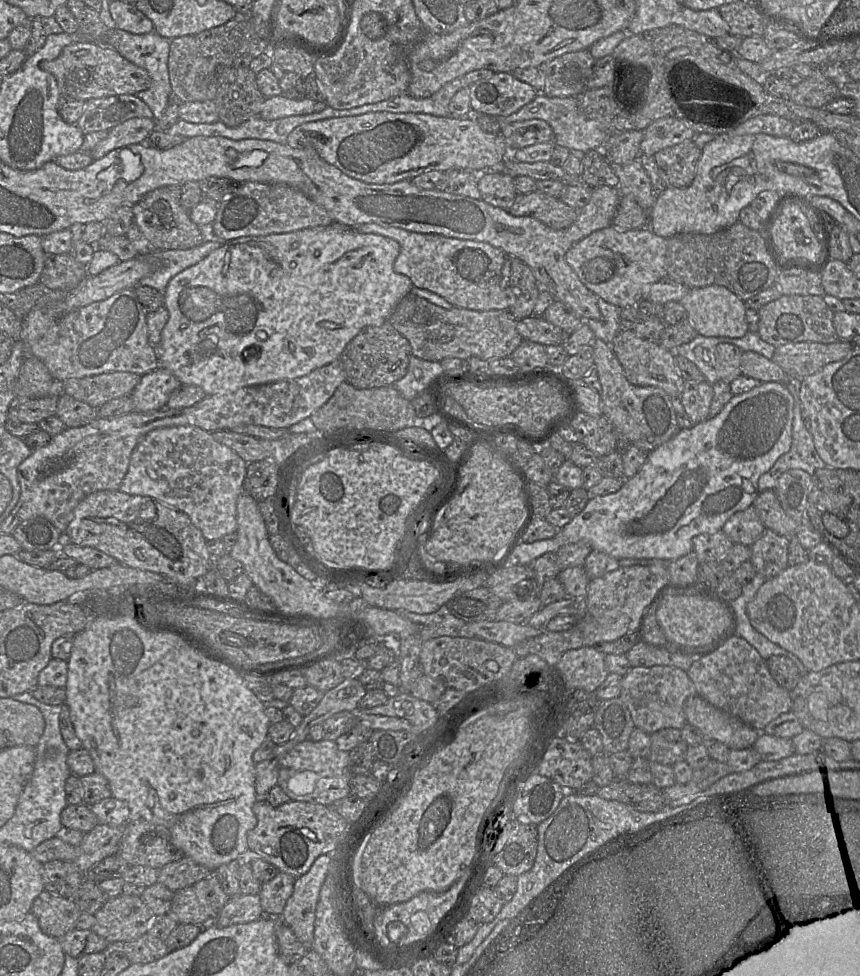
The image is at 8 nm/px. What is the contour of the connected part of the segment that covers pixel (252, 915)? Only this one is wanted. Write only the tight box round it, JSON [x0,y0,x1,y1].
[212,894,264,927]

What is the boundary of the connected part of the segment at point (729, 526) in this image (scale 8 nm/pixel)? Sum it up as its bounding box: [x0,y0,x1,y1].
[721,505,765,546]

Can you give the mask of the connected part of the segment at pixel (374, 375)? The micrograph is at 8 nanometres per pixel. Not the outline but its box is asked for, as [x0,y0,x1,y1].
[341,322,412,389]

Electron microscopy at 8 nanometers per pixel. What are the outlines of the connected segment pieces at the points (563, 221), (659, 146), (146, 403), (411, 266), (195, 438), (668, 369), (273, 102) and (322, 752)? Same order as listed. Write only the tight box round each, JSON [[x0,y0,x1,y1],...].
[[508,191,580,230],[640,117,696,156],[130,367,181,413],[354,223,518,311],[120,426,247,541],[611,329,685,398],[259,95,328,120],[278,740,350,805]]

